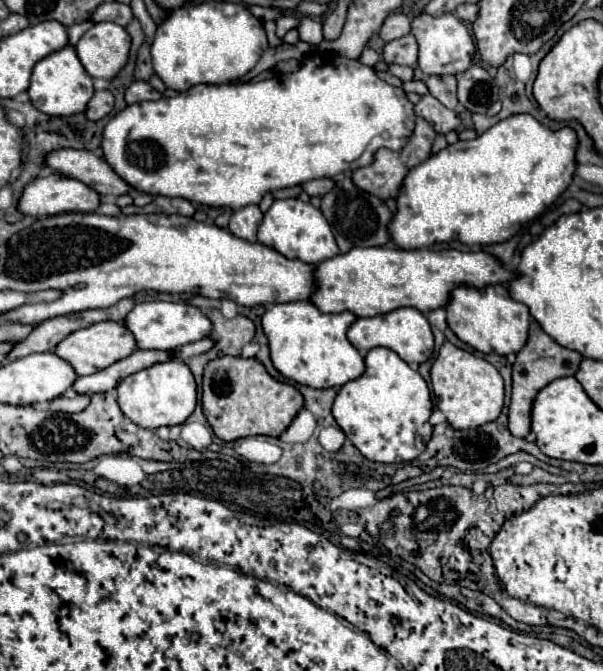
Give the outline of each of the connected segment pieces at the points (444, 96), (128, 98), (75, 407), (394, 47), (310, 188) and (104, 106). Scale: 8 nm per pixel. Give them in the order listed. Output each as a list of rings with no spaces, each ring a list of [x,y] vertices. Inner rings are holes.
[[[429,76],[427,78],[427,88],[429,88],[429,94],[435,96],[443,106],[455,110],[457,106],[457,80],[455,76]]]
[[[137,80],[133,82],[127,92],[125,92],[125,102],[127,104],[135,104],[135,102],[143,102],[143,100],[159,100],[161,94],[155,92],[149,82],[143,82],[143,80]]]
[[[81,394],[81,396],[77,396],[77,398],[67,398],[67,396],[61,396],[59,400],[53,400],[51,402],[51,410],[63,410],[63,412],[81,412],[81,410],[85,410],[87,406],[89,406],[89,396],[85,396],[85,394]]]
[[[407,34],[403,38],[387,42],[381,56],[383,56],[383,62],[387,64],[415,66],[417,64],[417,42],[411,34]]]
[[[319,178],[319,180],[309,180],[305,184],[301,184],[301,188],[309,194],[309,196],[323,196],[333,188],[333,180],[329,178]]]
[[[109,90],[95,92],[95,96],[87,104],[85,118],[87,120],[99,120],[99,118],[107,116],[111,112],[111,108],[113,108],[113,94]]]

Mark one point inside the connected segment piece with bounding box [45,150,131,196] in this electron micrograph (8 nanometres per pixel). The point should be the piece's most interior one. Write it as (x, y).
(82, 165)

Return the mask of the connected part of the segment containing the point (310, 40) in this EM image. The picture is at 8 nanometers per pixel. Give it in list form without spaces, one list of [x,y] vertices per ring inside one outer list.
[[[301,16],[301,24],[299,24],[299,40],[307,42],[311,48],[319,48],[319,44],[323,42],[323,30],[321,24],[311,20],[309,16]]]

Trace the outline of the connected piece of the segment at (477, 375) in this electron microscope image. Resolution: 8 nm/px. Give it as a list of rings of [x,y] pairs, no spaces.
[[[445,342],[431,366],[431,384],[435,392],[437,408],[447,416],[447,422],[455,430],[469,430],[493,422],[503,410],[503,378],[493,364],[483,358],[477,358],[471,352],[457,348],[451,342]]]

